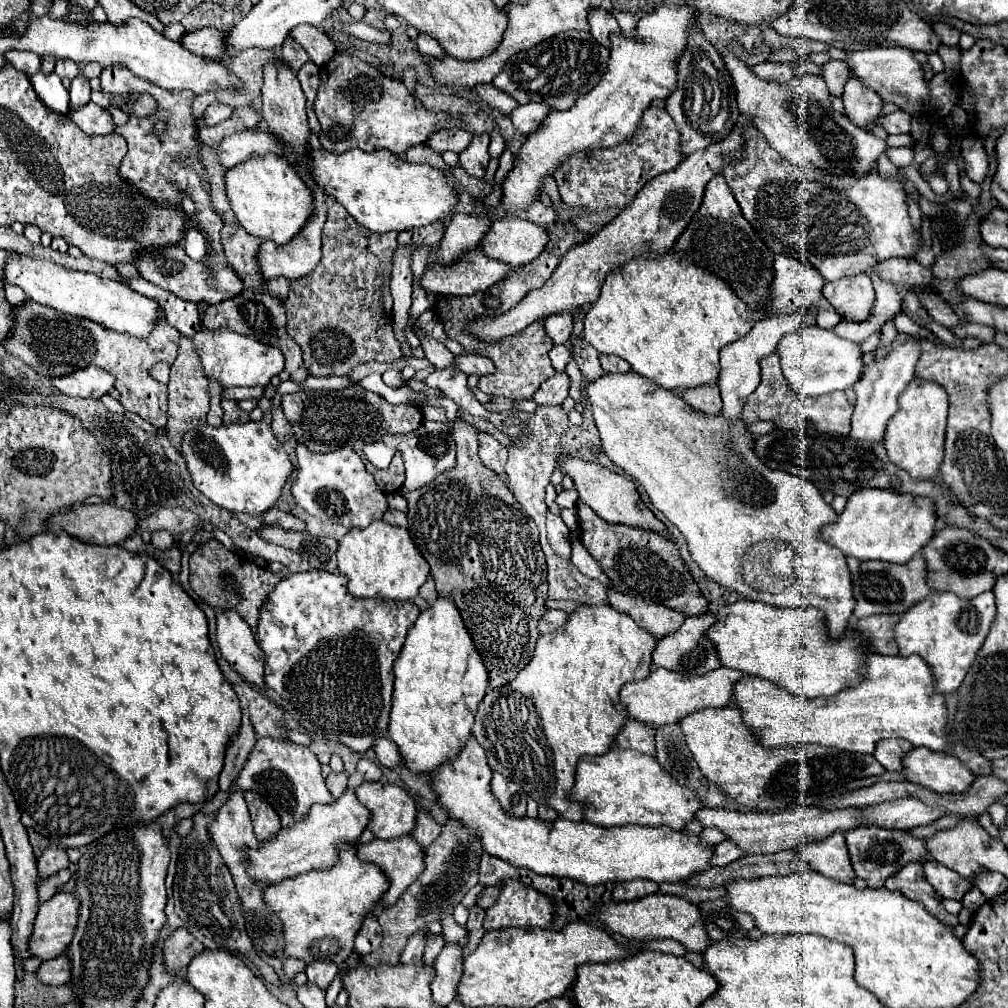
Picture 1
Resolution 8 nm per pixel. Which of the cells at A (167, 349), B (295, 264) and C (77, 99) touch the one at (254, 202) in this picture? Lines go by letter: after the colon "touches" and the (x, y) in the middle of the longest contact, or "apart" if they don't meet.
A: apart
B: touches (307, 222)
C: apart

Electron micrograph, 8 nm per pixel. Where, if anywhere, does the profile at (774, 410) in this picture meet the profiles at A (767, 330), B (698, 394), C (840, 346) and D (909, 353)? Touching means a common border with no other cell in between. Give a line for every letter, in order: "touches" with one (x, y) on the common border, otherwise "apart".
A: touches (759, 382)
B: apart
C: touches (794, 389)
D: touches (850, 419)

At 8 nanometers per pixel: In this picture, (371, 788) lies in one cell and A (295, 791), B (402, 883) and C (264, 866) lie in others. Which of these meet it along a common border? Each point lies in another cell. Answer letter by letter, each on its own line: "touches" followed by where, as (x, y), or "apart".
A: apart
B: touches (393, 838)
C: touches (365, 807)

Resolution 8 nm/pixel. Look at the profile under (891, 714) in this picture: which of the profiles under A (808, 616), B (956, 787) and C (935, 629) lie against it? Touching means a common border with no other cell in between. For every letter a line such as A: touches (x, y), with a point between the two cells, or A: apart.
A: touches (803, 696)
B: touches (930, 749)
C: touches (929, 669)

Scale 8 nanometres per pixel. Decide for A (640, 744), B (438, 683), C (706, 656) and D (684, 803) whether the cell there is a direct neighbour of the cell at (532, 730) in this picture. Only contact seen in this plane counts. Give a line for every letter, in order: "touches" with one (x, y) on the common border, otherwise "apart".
A: touches (616, 732)
B: touches (476, 711)
C: touches (651, 654)
D: touches (574, 779)

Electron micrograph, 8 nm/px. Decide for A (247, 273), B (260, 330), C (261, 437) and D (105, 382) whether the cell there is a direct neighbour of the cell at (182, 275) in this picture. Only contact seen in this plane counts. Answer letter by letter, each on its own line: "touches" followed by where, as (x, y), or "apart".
A: touches (239, 277)
B: touches (227, 299)
C: apart
D: apart

